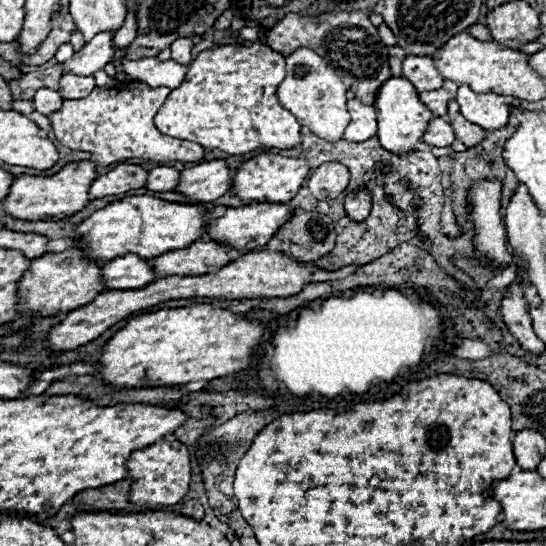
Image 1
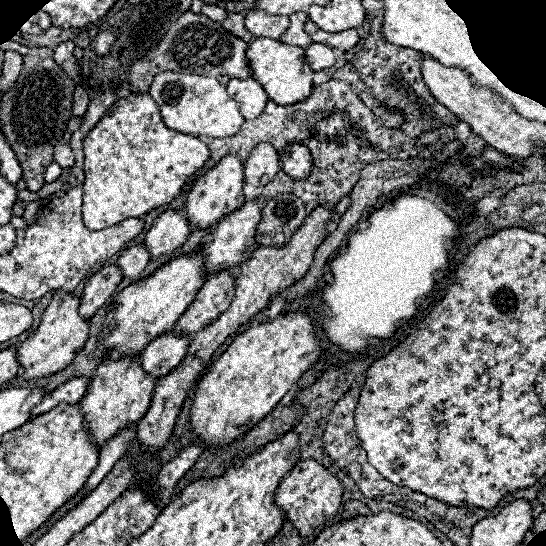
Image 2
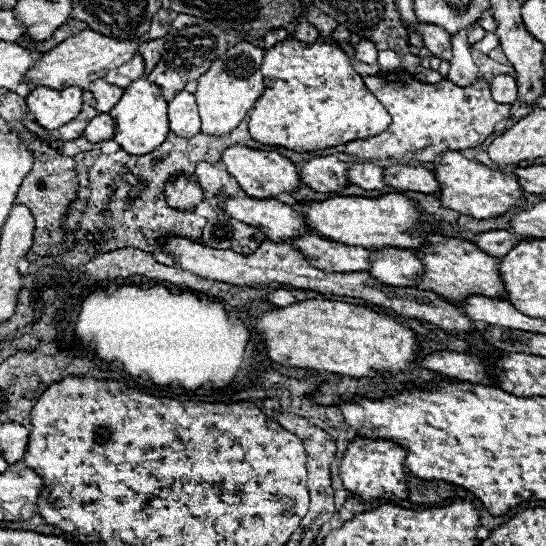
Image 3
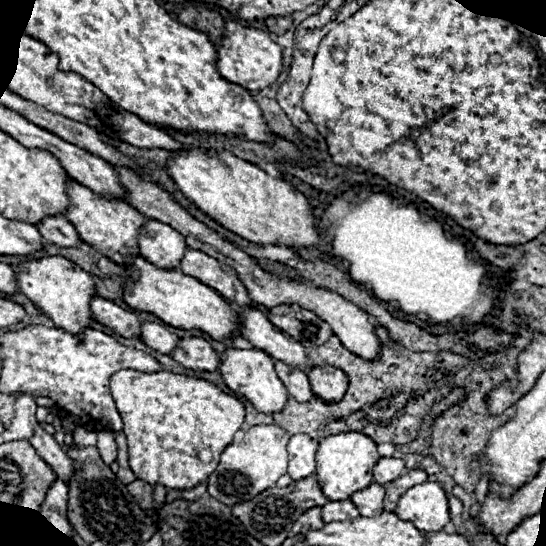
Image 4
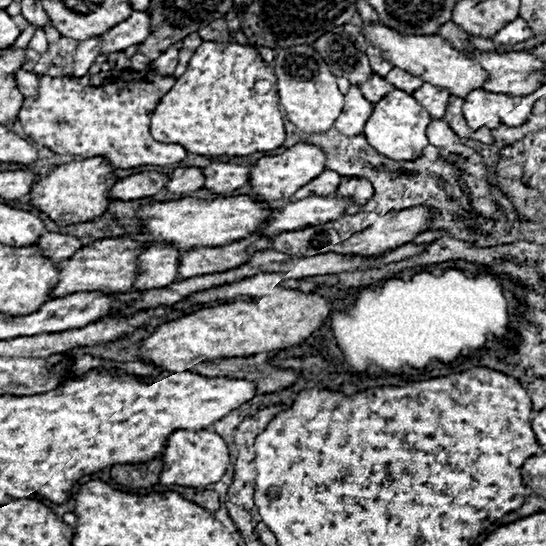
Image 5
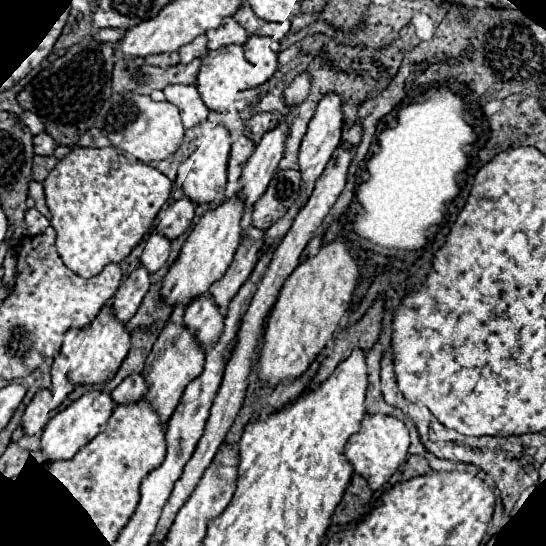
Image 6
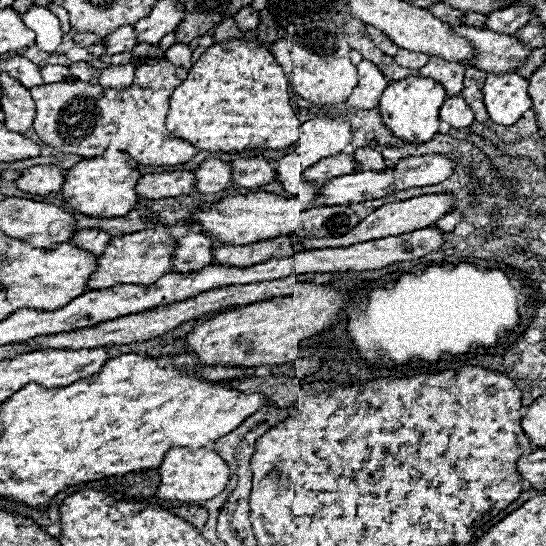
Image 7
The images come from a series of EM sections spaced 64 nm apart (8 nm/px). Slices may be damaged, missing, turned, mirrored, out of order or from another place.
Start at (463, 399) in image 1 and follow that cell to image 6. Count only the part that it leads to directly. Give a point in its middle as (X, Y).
(516, 316)

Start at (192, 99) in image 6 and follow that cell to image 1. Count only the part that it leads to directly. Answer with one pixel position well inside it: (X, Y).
(364, 119)

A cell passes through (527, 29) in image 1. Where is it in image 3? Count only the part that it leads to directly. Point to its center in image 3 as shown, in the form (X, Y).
(43, 14)

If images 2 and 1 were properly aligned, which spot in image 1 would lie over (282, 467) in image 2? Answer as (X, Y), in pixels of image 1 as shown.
(162, 432)

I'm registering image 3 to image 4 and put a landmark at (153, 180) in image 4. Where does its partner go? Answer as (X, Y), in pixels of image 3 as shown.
(415, 320)

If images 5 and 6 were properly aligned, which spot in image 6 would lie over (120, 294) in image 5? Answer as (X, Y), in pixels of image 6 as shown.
(201, 381)

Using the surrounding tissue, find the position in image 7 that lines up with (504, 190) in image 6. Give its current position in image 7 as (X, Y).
(467, 397)

